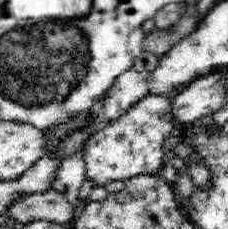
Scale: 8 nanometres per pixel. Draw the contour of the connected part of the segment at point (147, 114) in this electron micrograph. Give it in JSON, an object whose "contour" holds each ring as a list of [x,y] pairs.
{"contour":[[[145,93],[139,101],[132,102],[121,117],[113,120],[102,130],[95,132],[90,147],[85,151],[86,168],[89,169],[86,173],[86,179],[94,181],[96,186],[109,186],[110,182],[160,173],[166,161],[162,148],[175,126],[171,120],[169,103],[166,94]]]}

